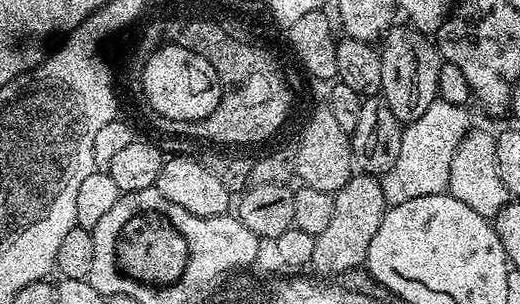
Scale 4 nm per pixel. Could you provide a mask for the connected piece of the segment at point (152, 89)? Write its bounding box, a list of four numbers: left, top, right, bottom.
[141,45,221,121]

